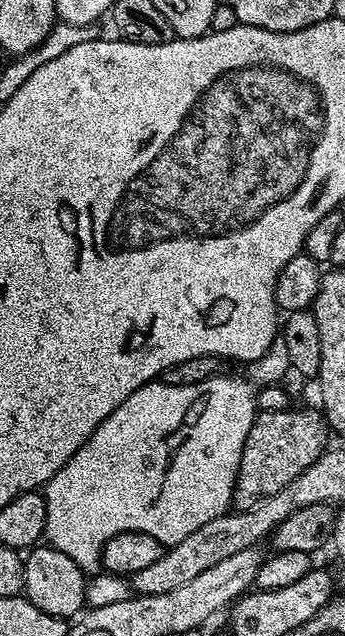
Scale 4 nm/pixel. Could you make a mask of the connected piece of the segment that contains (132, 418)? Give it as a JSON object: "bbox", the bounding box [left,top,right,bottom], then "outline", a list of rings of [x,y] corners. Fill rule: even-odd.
{"bbox":[44,335,291,573],"outline":[[[277,335],[266,353],[249,364],[245,371],[244,375],[216,373],[194,385],[153,381],[130,393],[130,397],[94,429],[82,449],[78,449],[78,453],[44,484],[47,546],[58,549],[58,553],[66,553],[66,557],[86,573],[99,572],[106,541],[118,533],[150,533],[150,537],[160,543],[171,545],[190,537],[194,529],[202,529],[206,521],[214,521],[214,517],[225,514],[233,506],[232,494],[246,433],[250,433],[250,425],[254,425],[258,414],[255,395],[261,387],[277,386],[291,372],[290,353],[284,337]]]}

